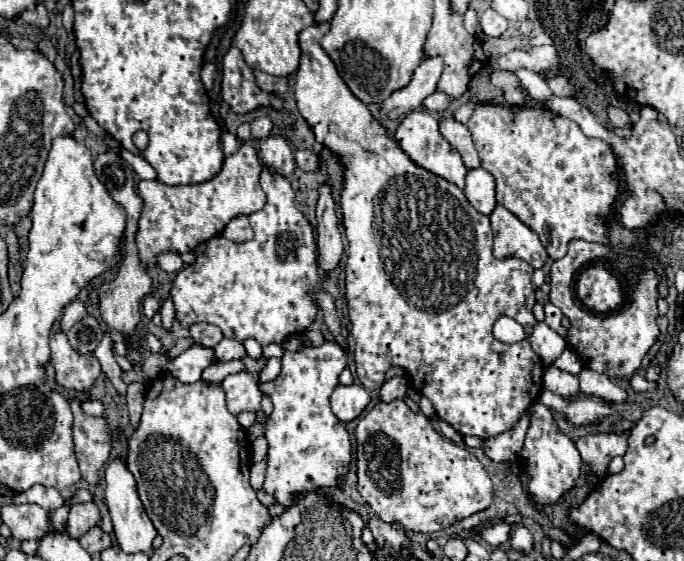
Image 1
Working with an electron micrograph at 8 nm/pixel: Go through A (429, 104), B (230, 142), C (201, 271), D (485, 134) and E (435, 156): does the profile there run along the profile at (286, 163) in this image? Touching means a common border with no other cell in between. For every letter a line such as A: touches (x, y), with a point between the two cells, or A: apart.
A: apart
B: apart
C: touches (274, 170)
D: apart
E: apart

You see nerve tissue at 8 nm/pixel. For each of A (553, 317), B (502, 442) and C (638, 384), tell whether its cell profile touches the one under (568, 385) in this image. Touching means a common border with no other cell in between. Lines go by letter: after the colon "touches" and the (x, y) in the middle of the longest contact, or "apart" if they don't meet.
A: apart
B: apart
C: apart

